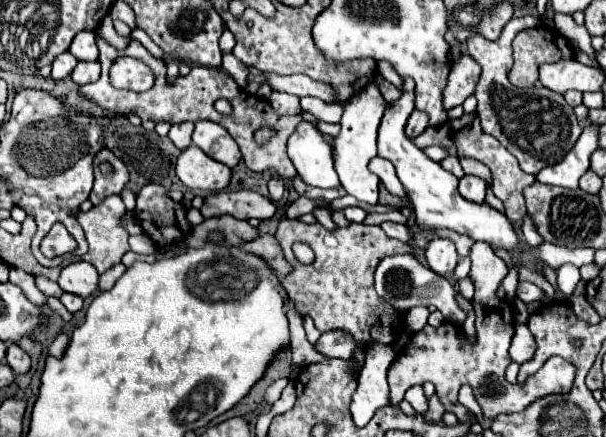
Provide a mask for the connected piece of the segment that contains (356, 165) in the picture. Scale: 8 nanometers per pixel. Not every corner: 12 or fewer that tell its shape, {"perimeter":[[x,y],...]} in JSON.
{"perimeter":[[369,83],[343,105],[335,171],[357,201],[377,205],[367,169],[387,103]]}

